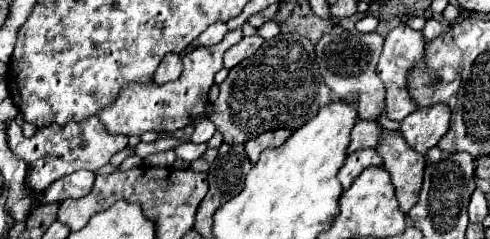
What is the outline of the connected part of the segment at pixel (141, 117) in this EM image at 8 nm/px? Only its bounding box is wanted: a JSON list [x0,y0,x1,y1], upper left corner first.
[96,29,242,135]

